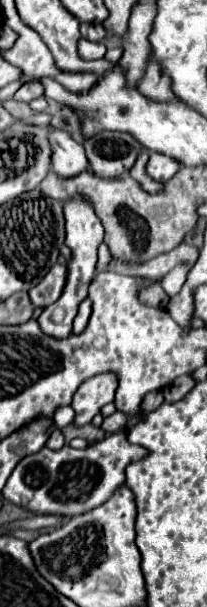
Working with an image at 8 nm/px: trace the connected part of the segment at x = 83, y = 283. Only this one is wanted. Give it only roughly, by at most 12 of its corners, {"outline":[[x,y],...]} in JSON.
{"outline":[[85,196],[63,204],[67,284],[37,318],[65,340],[95,278],[103,226]]}

